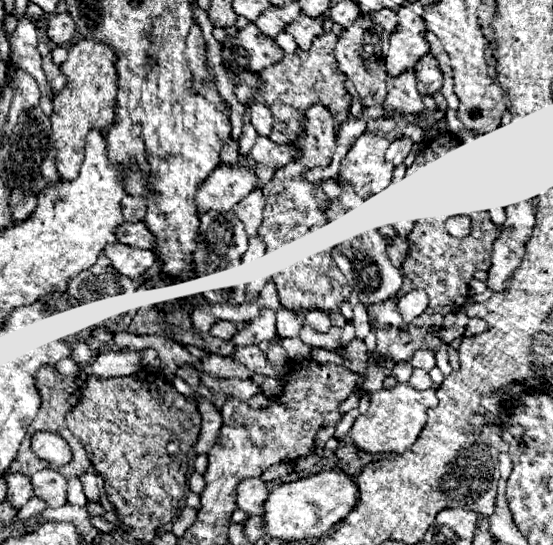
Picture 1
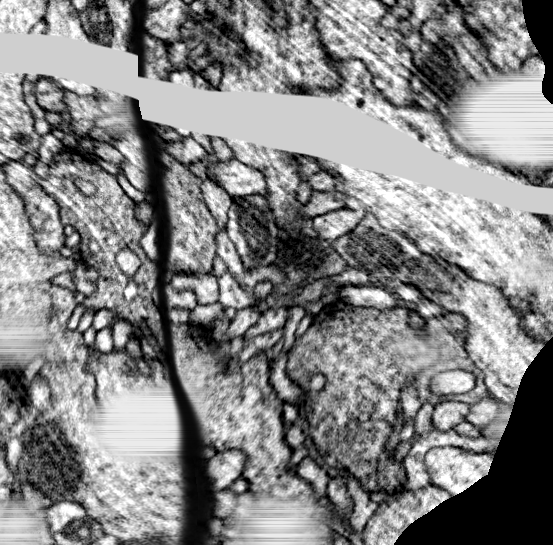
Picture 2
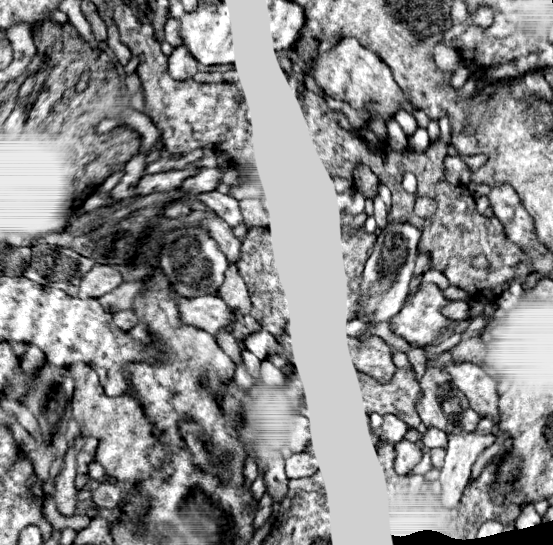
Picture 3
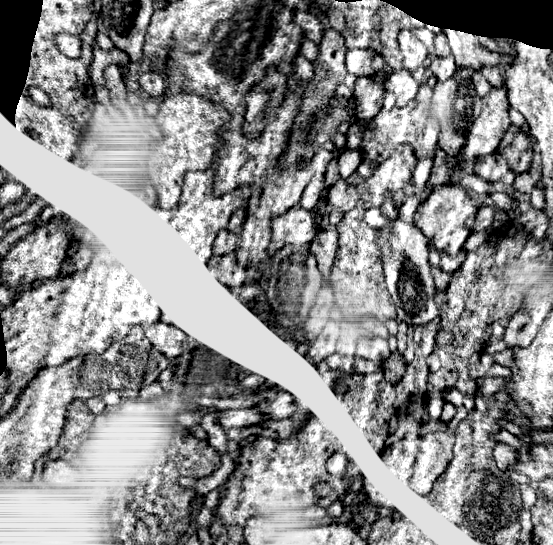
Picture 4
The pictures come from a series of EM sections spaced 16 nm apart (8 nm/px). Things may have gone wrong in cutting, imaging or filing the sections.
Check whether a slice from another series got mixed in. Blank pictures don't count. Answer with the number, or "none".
none

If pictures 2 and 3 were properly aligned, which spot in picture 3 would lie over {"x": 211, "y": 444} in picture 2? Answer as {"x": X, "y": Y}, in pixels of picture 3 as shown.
{"x": 200, "y": 84}

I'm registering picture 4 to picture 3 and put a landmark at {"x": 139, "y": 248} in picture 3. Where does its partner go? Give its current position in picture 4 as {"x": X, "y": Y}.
{"x": 213, "y": 360}

